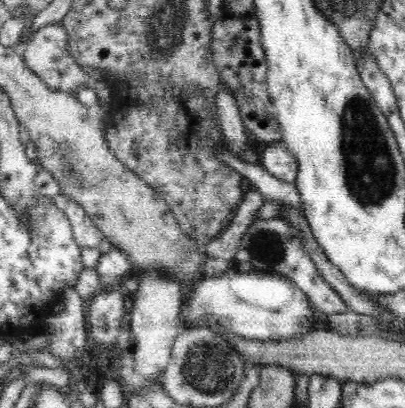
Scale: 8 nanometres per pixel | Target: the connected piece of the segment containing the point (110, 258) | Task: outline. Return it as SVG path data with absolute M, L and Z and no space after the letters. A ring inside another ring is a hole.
M109 249L107 253L101 254L96 272L99 274L98 290L106 291L115 282L120 282L128 274L133 274L133 266L127 254L122 251Z

